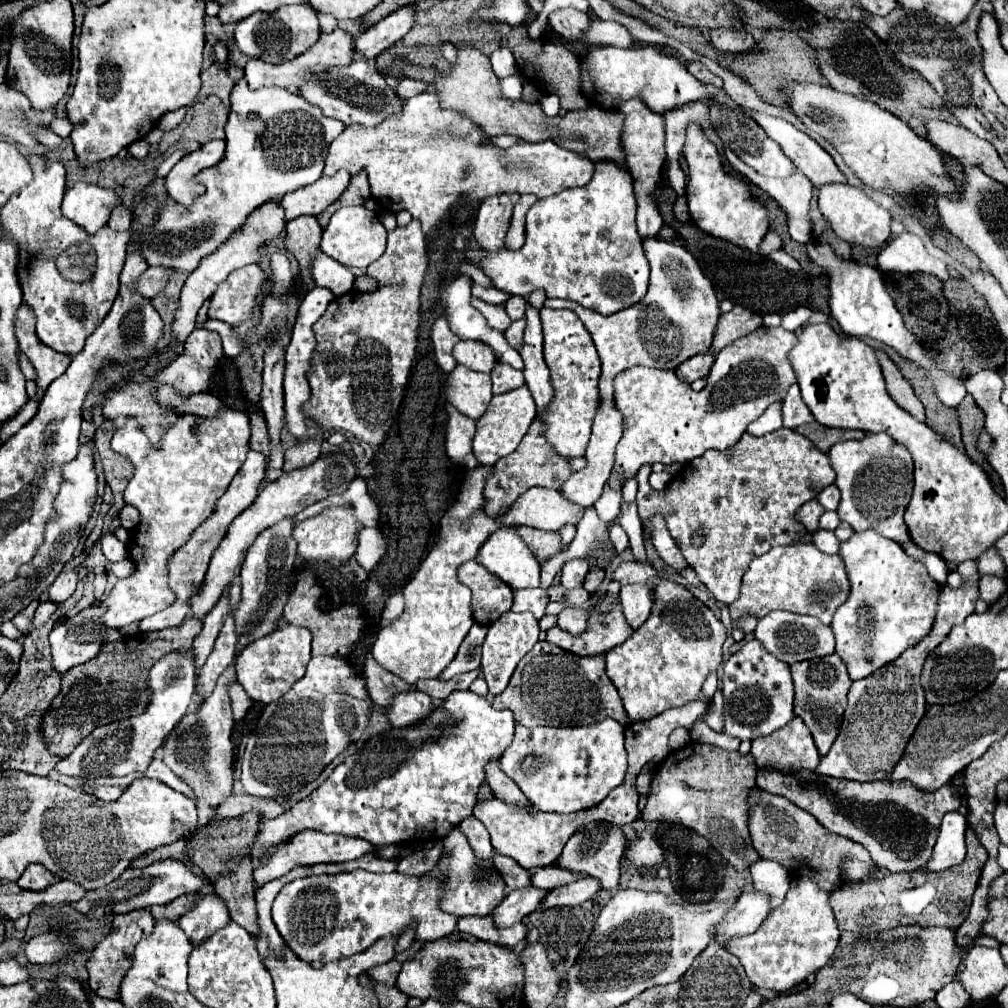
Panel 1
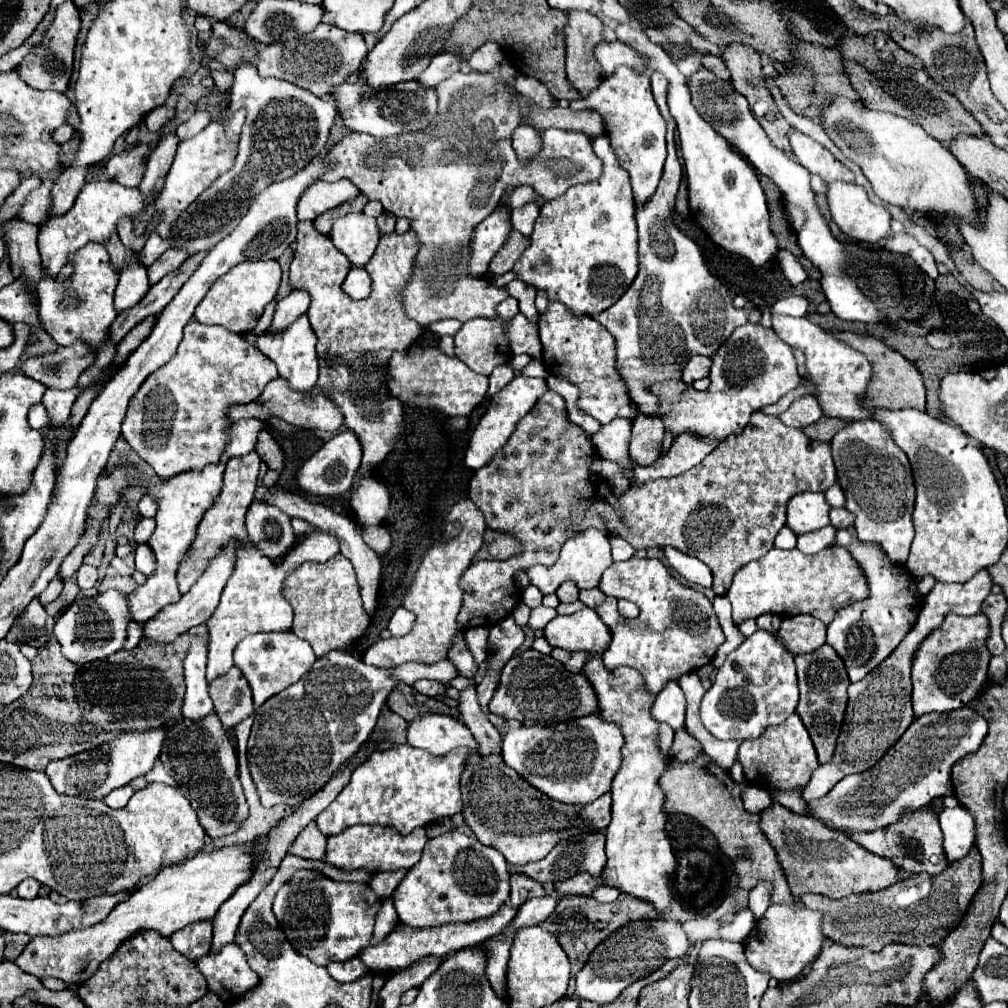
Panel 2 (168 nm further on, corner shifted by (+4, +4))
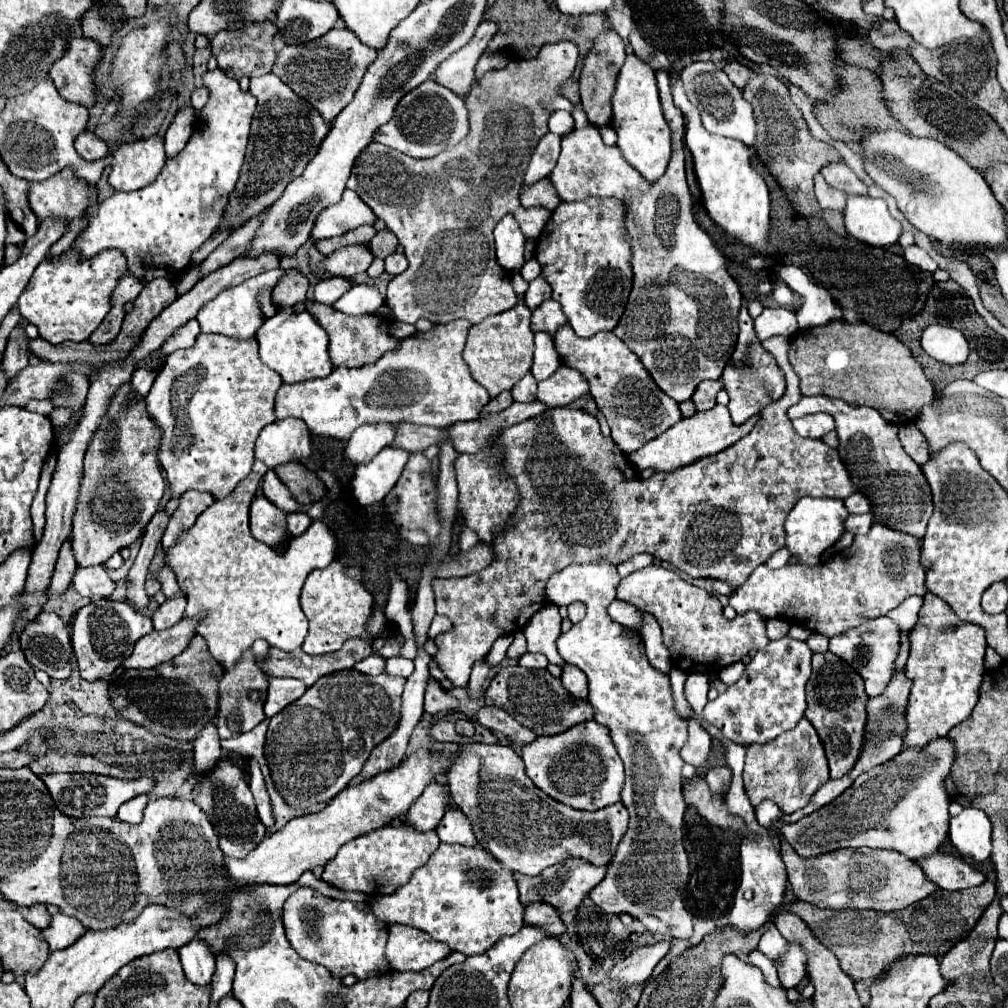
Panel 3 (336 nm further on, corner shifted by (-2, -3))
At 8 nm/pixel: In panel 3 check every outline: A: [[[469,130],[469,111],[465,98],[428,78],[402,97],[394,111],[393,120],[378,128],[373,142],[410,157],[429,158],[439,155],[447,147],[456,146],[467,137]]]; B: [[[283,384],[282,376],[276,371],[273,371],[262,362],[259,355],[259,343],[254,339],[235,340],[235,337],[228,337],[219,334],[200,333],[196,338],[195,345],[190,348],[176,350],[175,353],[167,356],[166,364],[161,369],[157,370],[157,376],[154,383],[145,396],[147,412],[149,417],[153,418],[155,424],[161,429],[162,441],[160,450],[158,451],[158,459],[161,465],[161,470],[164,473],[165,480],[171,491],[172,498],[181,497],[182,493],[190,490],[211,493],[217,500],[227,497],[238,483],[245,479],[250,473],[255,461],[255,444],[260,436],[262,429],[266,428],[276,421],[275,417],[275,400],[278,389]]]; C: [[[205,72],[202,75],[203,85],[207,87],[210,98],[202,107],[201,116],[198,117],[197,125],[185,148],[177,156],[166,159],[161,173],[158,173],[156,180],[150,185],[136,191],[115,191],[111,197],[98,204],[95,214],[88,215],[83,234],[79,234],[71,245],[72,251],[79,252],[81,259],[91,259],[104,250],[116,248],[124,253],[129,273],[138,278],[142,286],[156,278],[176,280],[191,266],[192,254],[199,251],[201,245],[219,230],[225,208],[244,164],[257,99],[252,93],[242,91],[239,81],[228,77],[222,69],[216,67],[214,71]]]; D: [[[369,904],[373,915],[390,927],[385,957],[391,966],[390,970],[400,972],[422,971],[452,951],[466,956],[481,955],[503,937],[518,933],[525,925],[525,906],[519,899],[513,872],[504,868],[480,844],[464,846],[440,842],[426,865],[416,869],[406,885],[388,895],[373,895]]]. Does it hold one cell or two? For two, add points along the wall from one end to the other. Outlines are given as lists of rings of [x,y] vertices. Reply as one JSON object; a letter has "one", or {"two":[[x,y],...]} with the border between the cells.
{"A":"one","B":"one","C":"one","D":{"two":[[389,926],[395,923],[423,929],[433,938],[444,943],[451,951]]}}

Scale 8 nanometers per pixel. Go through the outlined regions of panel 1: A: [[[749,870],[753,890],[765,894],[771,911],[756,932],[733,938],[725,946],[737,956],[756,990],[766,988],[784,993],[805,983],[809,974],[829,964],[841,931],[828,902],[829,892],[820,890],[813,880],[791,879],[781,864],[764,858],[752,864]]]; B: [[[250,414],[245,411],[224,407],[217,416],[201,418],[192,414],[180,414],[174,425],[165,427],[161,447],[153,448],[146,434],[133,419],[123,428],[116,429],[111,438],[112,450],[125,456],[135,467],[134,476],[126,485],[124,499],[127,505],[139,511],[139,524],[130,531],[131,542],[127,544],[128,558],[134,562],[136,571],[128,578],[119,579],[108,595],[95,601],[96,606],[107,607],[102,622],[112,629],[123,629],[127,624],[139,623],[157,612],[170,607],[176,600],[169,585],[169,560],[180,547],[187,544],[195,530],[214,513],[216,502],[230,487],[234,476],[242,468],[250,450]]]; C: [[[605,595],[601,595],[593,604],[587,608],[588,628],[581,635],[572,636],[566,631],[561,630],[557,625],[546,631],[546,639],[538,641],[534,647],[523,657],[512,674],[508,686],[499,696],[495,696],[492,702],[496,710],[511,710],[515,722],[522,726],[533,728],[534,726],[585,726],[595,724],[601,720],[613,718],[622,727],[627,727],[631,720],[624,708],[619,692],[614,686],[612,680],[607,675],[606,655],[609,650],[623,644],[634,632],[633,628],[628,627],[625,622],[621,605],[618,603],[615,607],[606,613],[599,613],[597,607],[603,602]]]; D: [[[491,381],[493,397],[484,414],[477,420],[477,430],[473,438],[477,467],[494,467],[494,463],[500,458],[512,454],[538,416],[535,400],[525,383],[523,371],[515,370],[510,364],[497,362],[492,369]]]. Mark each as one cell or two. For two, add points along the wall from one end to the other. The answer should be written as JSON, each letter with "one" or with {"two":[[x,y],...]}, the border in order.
{"A":{"two":[[791,879],[784,899],[771,909]]},"B":"one","C":{"two":[[545,640],[577,656],[598,655],[600,653],[605,656]]},"D":{"two":[[525,383],[514,389],[493,395]]}}

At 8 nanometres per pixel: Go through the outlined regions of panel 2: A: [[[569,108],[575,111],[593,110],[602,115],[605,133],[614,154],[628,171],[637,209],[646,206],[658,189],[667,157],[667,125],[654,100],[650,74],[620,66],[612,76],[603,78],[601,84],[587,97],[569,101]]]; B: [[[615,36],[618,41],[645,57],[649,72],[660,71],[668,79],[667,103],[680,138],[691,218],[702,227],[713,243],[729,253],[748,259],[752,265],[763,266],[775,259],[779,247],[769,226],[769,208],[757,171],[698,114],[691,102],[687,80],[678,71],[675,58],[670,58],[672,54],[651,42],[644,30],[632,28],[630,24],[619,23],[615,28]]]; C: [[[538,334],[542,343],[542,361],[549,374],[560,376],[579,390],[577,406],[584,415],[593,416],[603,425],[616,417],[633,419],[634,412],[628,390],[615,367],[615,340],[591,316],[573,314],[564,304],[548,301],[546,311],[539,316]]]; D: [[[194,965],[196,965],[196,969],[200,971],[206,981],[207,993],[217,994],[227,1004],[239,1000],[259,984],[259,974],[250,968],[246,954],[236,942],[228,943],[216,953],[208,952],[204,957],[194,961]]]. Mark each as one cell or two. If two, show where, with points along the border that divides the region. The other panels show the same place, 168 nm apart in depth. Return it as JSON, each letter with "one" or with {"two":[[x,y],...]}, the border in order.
{"A":"one","B":"one","C":"one","D":"one"}

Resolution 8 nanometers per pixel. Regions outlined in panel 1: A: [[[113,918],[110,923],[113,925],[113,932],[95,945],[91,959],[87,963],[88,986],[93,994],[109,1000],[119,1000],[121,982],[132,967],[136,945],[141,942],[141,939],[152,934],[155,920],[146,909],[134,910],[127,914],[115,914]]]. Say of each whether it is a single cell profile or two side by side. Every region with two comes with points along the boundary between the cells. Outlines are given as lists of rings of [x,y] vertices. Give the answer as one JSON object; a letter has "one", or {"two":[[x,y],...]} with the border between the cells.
{"A":"one"}

